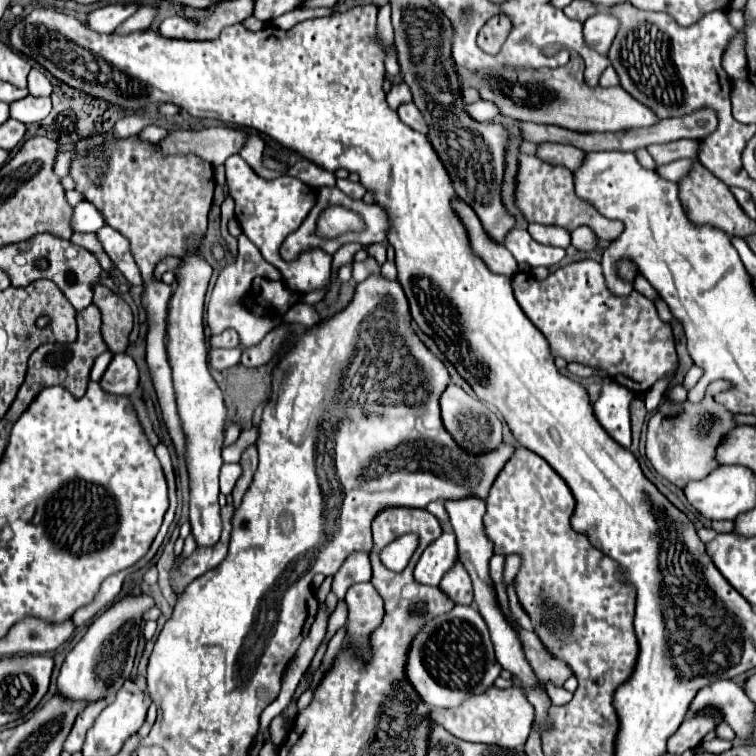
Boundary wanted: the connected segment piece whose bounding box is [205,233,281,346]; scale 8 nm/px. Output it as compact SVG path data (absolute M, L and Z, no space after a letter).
M241 234L238 238L238 255L235 262L231 265L227 264L217 282L215 282L215 288L213 288L213 294L211 294L211 300L209 300L209 308L207 308L207 322L209 326L205 326L205 338L209 340L211 338L211 332L213 334L221 334L225 328L237 328L239 336L241 336L241 344L243 346L253 346L253 344L259 344L265 334L275 326L275 320L259 320L257 316L253 316L249 310L245 310L241 304L237 304L245 292L249 292L251 288L251 282L255 276L262 276L267 280L281 280L281 272L273 264L269 264L259 248L251 242L245 234Z

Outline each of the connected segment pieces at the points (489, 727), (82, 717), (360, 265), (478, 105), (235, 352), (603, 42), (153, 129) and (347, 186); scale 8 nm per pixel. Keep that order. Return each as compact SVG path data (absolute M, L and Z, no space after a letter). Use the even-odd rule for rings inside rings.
M491 686L483 694L469 696L457 708L447 708L447 710L433 708L431 718L437 720L447 732L451 732L453 736L457 736L461 740L497 744L503 748L519 748L525 744L525 740L531 732L535 712L521 686L513 686L513 688L505 688L505 690Z
M101 698L101 700L97 700L97 702L89 704L89 706L77 716L77 720L75 720L75 724L73 724L73 730L77 730L77 740L75 740L75 744L73 744L73 740L71 740L71 752L73 752L73 750L79 752L79 750L83 748L85 732L91 728L93 720L99 716L99 712L101 712L107 704L109 704L109 700L107 700L107 698Z
M367 256L367 262L355 262L353 264L353 278L357 282L363 282L365 278L380 273L380 268L381 266L377 264L377 260L373 256Z
M477 100L477 102L469 104L469 106L465 106L465 112L477 122L489 122L499 114L497 108L493 108L493 104L489 104L485 100Z
M209 346L209 364L213 370L219 370L223 372L225 368L231 368L235 364L239 364L241 360L241 350L239 348L233 348L233 350L227 350L227 348L211 348ZM217 352L217 356L213 356Z
M599 10L583 24L583 38L587 46L603 56L607 54L615 34L617 34L617 18L609 16L605 10Z
M147 126L147 128L143 128L141 136L143 136L145 140L159 142L163 136L167 136L167 130L165 130L165 128L159 128L159 126Z
M337 180L337 188L341 192L345 192L349 198L363 198L365 196L365 188L359 184L359 182L351 182L351 180Z

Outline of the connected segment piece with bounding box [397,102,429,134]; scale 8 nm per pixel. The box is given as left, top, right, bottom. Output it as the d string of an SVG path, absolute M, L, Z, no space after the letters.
M413 102L401 104L397 109L397 113L399 118L401 118L401 122L405 122L407 126L411 126L413 130L417 130L421 134L427 134L429 132L429 126L427 126L423 114L419 112L419 108Z

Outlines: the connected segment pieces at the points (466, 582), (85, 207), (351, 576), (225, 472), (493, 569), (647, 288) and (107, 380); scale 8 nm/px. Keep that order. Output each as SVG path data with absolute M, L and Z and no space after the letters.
M455 560L453 568L449 568L449 572L443 576L441 586L439 586L455 604L471 604L473 602L473 586L471 586L471 578L465 572L463 564L459 560Z
M81 202L77 206L73 206L73 216L71 216L71 230L73 232L95 232L97 228L105 226L103 216L99 216L99 212L89 204L89 202Z
M351 552L347 556L347 560L341 564L341 568L337 570L335 578L333 578L333 592L337 594L339 600L344 600L345 592L349 586L357 584L357 582L365 582L365 564L367 564L367 582L371 580L371 562L369 562L369 554L367 552Z
M223 464L221 476L219 476L221 478L221 494L231 494L231 490L241 474L243 474L241 464Z
M493 554L493 556L491 556L491 562L489 562L489 572L491 572L491 578L493 578L495 588L497 588L497 596L499 596L499 602L501 602L501 610L503 610L503 614L505 614L509 620L513 620L513 614L509 612L509 604L507 604L505 586L503 586L503 580L501 580L501 578L503 578L503 562L505 562L503 556Z
M637 274L635 276L635 280L633 280L633 288L637 290L637 292L641 292L643 296L647 296L649 300L655 300L655 298L659 298L657 296L657 292L655 292L655 288L641 276L641 274Z
M115 354L105 374L101 376L99 384L107 394L113 394L113 396L133 394L139 386L139 370L133 358L129 354Z

